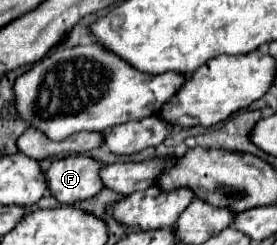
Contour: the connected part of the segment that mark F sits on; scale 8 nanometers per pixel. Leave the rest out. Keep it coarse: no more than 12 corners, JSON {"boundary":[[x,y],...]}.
{"boundary":[[84,155],[52,161],[46,183],[62,205],[102,189],[100,163]]}

